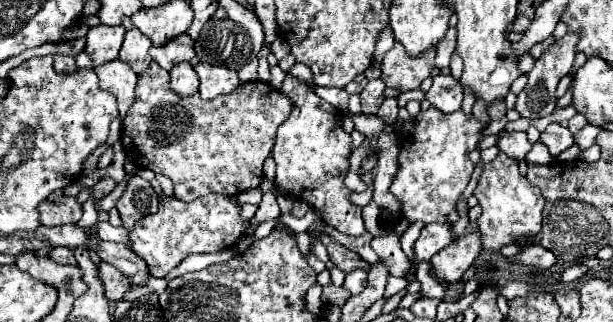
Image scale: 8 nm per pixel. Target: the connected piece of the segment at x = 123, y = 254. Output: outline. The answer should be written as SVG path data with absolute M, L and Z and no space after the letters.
M87 230L89 234L89 248L97 248L99 250L99 258L109 262L111 266L117 266L131 282L137 282L137 286L145 286L147 280L151 278L149 272L149 264L139 258L131 248L127 248L127 244L115 244L115 242L99 242L91 236L91 230Z

